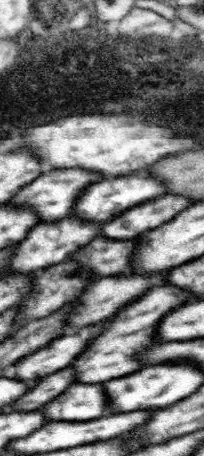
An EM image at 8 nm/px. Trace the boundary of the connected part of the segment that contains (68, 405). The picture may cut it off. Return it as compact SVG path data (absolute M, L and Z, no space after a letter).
M76 384L66 390L56 402L44 408L52 420L66 420L66 422L90 422L104 416L104 394L100 394L100 384Z

